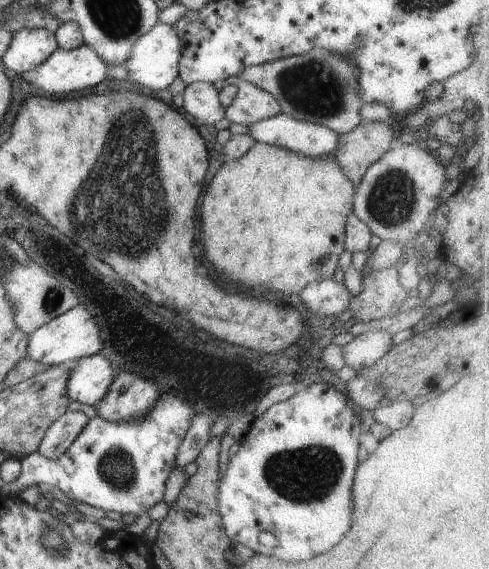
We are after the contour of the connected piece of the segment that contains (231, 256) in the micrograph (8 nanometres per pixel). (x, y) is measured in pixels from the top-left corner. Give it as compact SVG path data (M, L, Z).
M256 142L245 151L245 154L238 159L225 161L221 167L217 169L217 173L213 177L201 207L199 207L199 217L201 217L201 235L203 235L203 245L205 245L205 259L217 269L217 273L225 279L225 281L237 281L237 283L247 283L247 285L261 285L265 289L271 291L279 291L279 293L297 293L301 289L315 279L327 279L332 277L337 266L339 255L344 251L344 233L345 221L347 217L353 214L353 198L354 186L351 179L347 179L347 175L343 175L341 167L337 165L334 153L331 155L321 155L321 157L306 157L305 155L297 155L293 151L288 151L283 147L273 146L261 142Z

